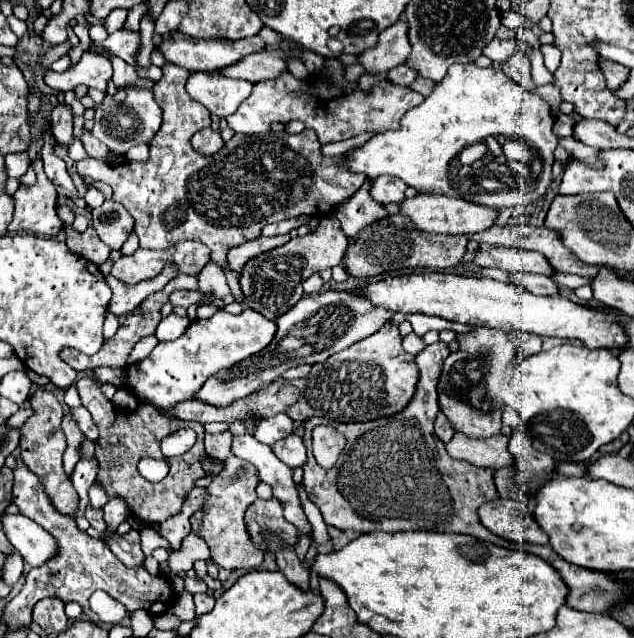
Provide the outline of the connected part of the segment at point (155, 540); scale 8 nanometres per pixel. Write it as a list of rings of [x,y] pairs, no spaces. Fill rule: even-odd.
[[[144,527],[142,531],[140,531],[140,537],[142,537],[142,551],[144,551],[144,555],[152,555],[152,551],[154,549],[158,549],[158,547],[164,547],[164,549],[168,549],[168,551],[172,551],[172,545],[162,537],[162,535],[158,535],[158,531],[154,531],[152,527]]]

